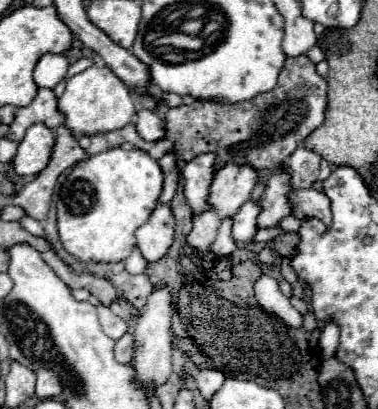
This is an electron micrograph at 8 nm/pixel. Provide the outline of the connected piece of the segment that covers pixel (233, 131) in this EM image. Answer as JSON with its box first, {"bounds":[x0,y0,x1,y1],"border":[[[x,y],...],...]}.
{"bounds":[165,56,327,170],"border":[[[307,56],[287,58],[285,66],[279,74],[279,82],[273,90],[265,94],[257,94],[251,100],[235,102],[235,104],[219,104],[209,100],[195,100],[193,104],[169,108],[165,114],[165,126],[167,126],[167,138],[173,142],[173,150],[179,158],[195,158],[205,152],[213,152],[217,162],[215,170],[219,170],[225,164],[249,164],[255,170],[277,170],[289,154],[301,144],[315,128],[323,124],[327,104],[327,82],[323,76],[315,72],[315,64]]]}

